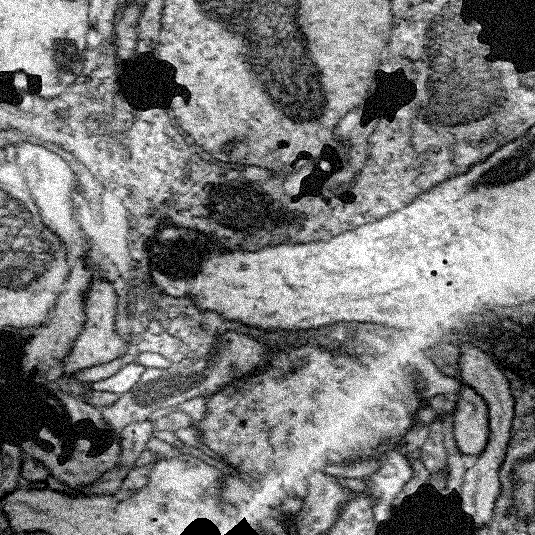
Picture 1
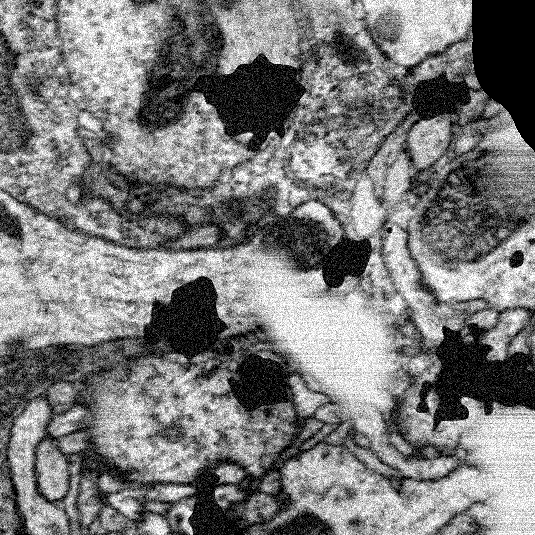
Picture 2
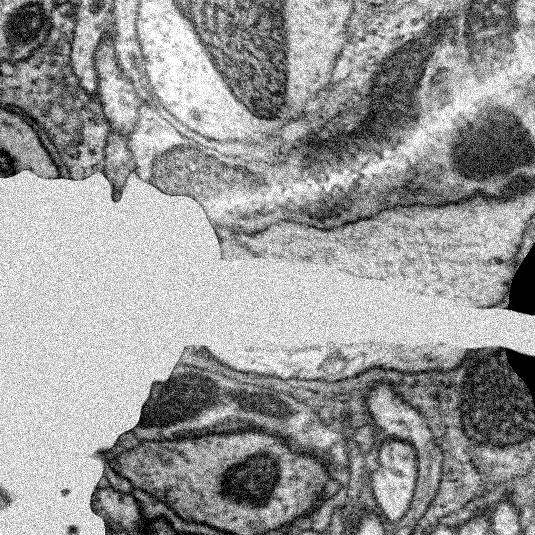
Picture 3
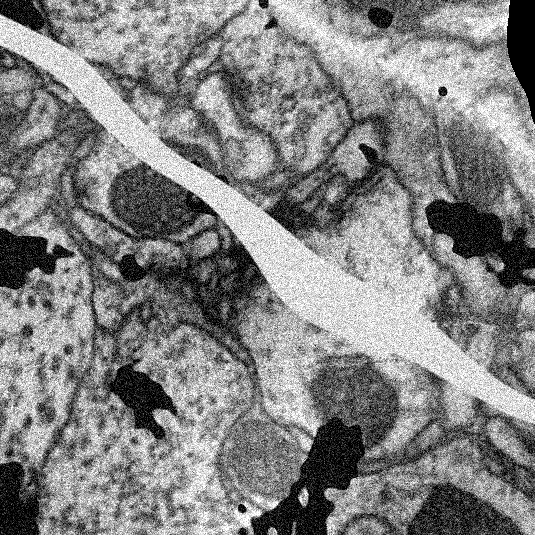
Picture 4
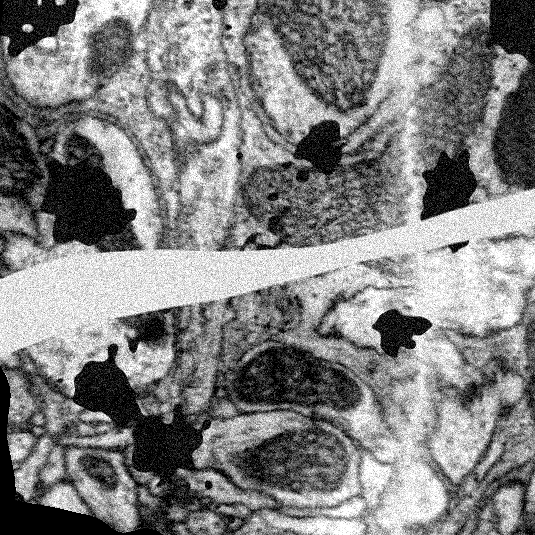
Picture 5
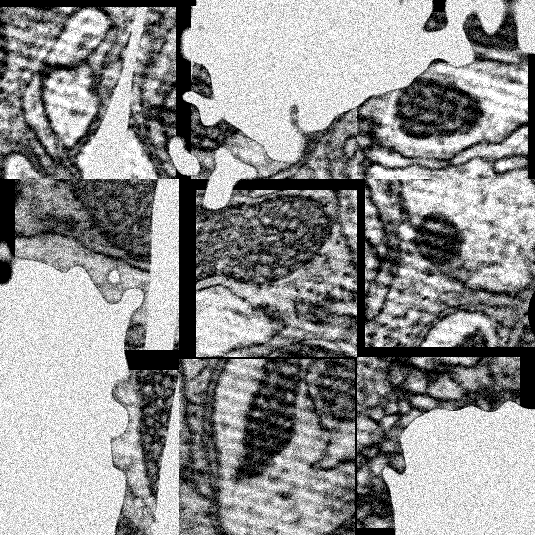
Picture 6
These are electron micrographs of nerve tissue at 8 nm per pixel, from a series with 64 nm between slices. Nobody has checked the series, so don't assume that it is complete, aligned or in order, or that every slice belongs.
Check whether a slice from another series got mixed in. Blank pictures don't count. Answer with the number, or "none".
4

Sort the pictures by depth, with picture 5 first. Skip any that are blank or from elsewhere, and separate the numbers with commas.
5, 6, 3, 1, 2

